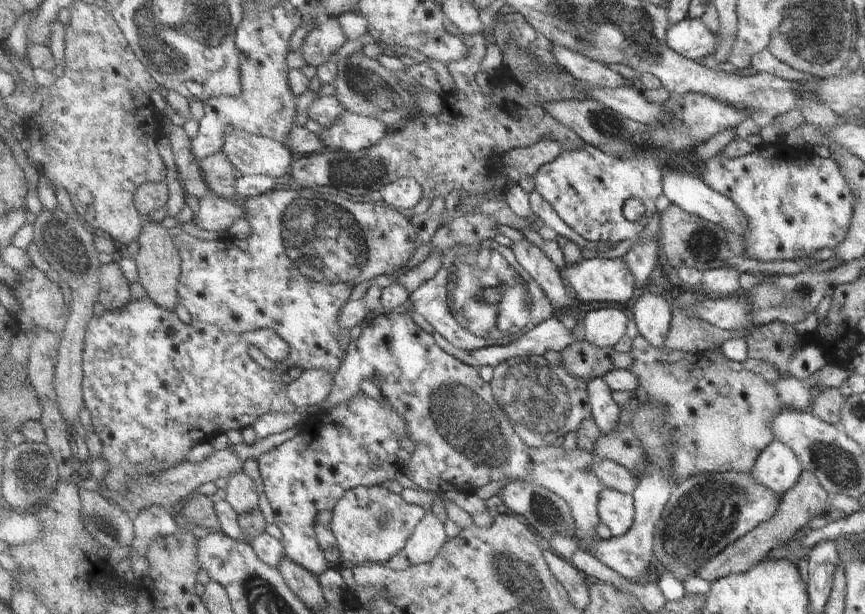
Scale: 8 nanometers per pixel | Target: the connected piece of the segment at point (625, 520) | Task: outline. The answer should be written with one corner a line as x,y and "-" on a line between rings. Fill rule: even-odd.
605,487
598,506
599,516
612,529
613,537
625,536
635,524
635,500
632,495

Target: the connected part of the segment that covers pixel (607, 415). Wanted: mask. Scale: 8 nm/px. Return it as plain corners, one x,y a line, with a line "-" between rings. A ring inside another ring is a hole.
604,377
588,381
593,418
602,434
613,434
620,422
622,407
611,396
611,388

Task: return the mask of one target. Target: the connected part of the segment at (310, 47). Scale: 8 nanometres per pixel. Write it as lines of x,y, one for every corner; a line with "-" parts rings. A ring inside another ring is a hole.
334,16
330,19
323,19
319,28
310,32
303,42
303,48
298,52
307,66
317,68
325,64
337,50
341,50
347,41
348,36
341,28
338,16

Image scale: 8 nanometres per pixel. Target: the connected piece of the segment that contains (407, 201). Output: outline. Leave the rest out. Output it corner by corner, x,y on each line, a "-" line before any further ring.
407,177
397,179
395,182
388,184
380,191
382,201
387,205
392,205
396,209
405,208
409,210
415,208
424,198
424,192
421,185
415,178

